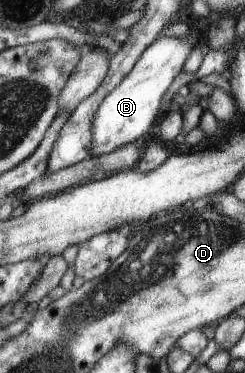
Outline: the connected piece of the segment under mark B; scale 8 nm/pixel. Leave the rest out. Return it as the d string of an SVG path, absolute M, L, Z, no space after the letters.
M189 29L185 37L161 36L155 40L139 55L137 62L131 67L127 76L105 95L101 104L97 107L92 118L92 139L90 156L98 156L110 153L118 146L126 145L143 134L143 130L153 124L151 120L157 114L159 100L171 80L179 74L185 58L195 46L202 46L201 33Z

